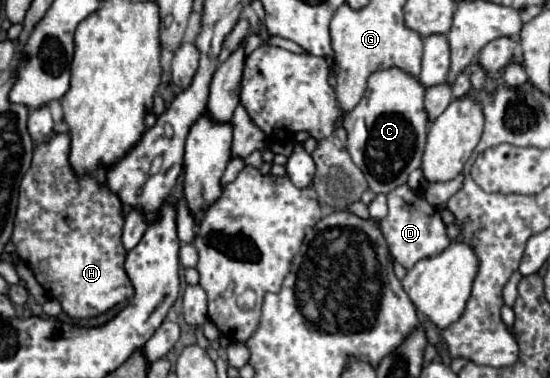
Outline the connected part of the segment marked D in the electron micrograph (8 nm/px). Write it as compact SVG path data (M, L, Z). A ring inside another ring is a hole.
M400 185L388 195L388 215L380 221L380 229L384 233L392 257L406 269L412 269L420 259L442 253L450 245L440 213L408 185Z

